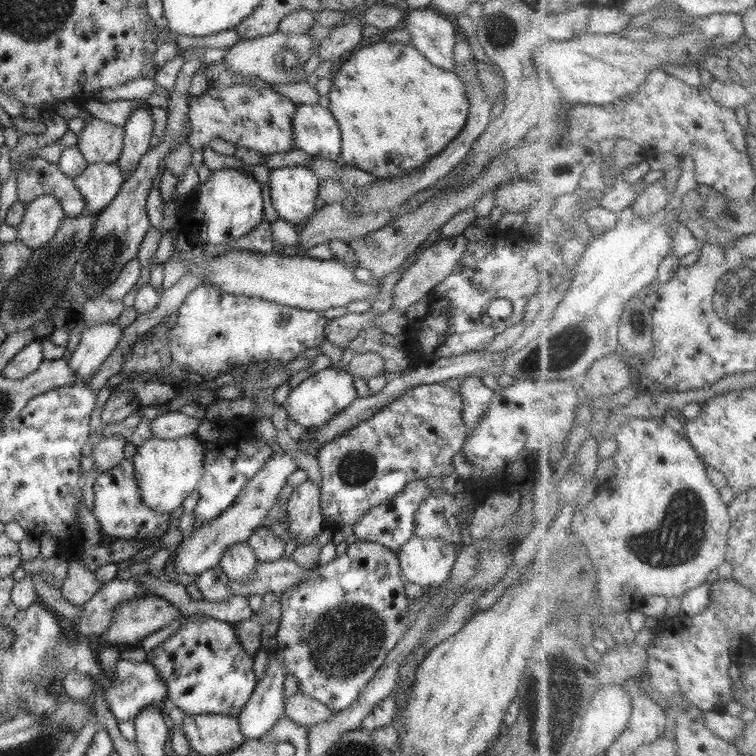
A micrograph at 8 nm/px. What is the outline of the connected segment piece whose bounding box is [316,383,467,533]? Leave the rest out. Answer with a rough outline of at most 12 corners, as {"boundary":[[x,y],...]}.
{"boundary":[[414,386],[317,449],[336,533],[454,472],[459,392]]}

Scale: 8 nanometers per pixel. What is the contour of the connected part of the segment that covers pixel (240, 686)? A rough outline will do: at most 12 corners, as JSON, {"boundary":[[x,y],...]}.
{"boundary":[[182,617],[147,652],[188,715],[237,717],[257,685],[232,625]]}

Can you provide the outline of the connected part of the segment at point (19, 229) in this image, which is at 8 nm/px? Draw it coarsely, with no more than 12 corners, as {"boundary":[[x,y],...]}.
{"boundary":[[55,196],[27,203],[11,237],[32,249],[56,234],[66,217]]}

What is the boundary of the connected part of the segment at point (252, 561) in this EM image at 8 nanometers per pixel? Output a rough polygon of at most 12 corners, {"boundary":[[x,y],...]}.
{"boundary":[[246,542],[230,545],[219,560],[232,580],[251,579],[259,563]]}

